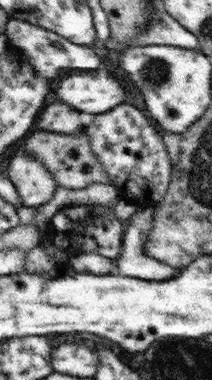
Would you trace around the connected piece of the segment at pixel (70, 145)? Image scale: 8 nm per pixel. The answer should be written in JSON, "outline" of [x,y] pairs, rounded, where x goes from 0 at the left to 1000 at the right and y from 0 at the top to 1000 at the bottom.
{"outline":[[[401,332],[392,350],[354,350],[354,355],[330,355],[321,350],[255,347],[255,345],[179,345],[137,358],[118,368],[118,376],[99,379],[94,389],[75,395],[113,392],[146,397],[151,408],[165,408],[170,418],[184,418],[208,434],[222,434],[264,463],[278,476],[283,489],[302,489],[330,497],[396,497],[401,492],[425,492],[448,482],[495,482],[528,484],[542,471],[524,471],[524,461],[500,450],[495,434],[481,421],[462,413],[462,405],[443,397],[429,361],[420,358],[415,332]]]}

